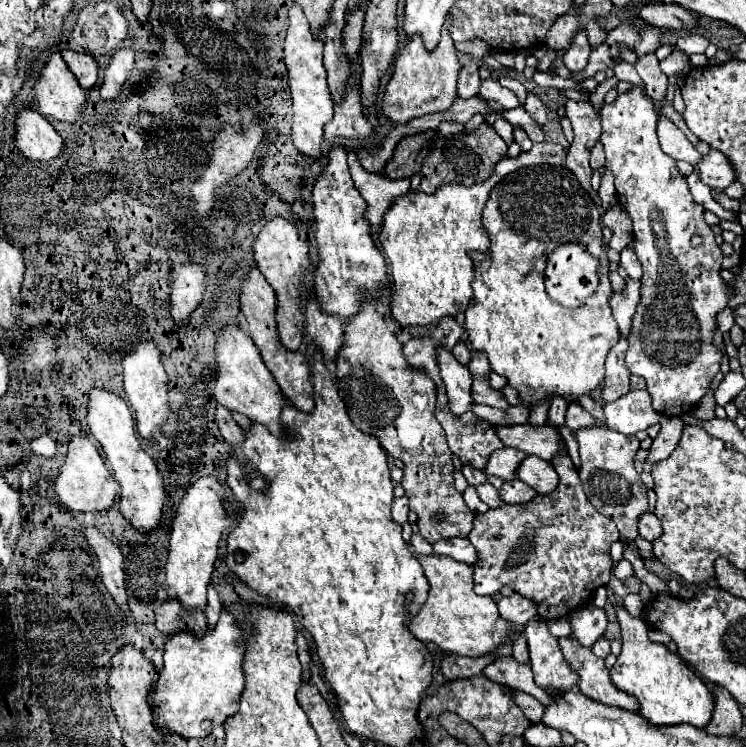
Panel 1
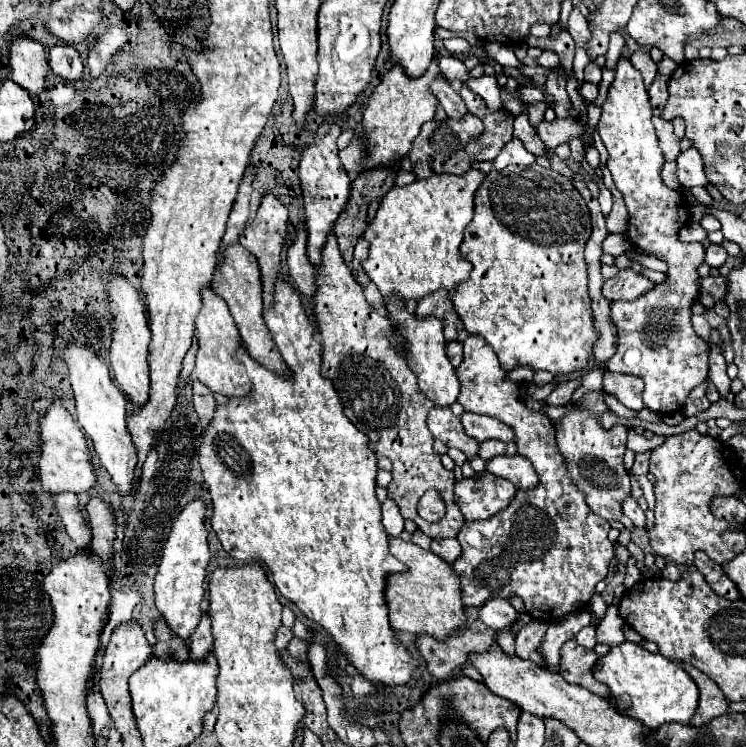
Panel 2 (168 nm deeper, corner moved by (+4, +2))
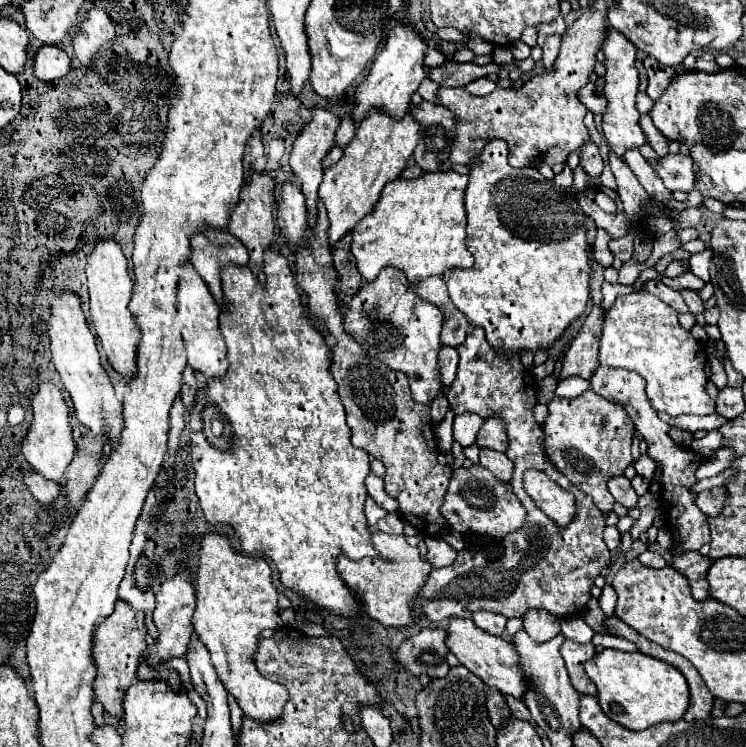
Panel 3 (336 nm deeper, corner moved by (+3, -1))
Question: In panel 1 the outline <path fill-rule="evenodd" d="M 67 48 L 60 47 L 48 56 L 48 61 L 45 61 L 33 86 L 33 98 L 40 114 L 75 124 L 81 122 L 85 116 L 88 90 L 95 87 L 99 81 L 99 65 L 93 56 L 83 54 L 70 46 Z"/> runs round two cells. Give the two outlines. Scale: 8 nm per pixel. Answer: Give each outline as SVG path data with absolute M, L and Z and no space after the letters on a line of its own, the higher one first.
M67 46L68 49L58 49L59 55L68 65L73 76L76 76L80 87L84 90L92 89L99 81L99 65L89 54L83 54L81 51L72 49Z
M58 50L52 52L48 56L48 61L45 61L40 74L37 76L36 84L33 86L33 98L35 98L35 105L38 108L37 112L71 124L79 123L85 116L87 97L88 90L80 87L76 76L73 76Z

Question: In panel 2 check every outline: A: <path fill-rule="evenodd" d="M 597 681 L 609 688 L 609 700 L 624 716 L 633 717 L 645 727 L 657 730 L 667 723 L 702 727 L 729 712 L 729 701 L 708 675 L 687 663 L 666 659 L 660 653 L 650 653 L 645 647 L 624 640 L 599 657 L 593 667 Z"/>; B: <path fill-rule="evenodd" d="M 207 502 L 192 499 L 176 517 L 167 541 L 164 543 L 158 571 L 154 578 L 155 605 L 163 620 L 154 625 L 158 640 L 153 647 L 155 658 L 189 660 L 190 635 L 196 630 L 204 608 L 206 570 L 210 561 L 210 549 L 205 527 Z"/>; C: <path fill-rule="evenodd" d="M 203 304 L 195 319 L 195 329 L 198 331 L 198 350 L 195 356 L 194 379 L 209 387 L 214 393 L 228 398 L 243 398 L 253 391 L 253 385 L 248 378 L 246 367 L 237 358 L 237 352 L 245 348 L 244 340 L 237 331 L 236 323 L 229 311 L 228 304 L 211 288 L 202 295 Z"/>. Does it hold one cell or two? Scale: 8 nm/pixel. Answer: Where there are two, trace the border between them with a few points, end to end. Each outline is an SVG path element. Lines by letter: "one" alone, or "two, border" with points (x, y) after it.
A: two, border (683, 664), (683, 669), (698, 689), (697, 706), (689, 723)
B: two, border (164, 619), (164, 622), (175, 634), (188, 640)
C: one

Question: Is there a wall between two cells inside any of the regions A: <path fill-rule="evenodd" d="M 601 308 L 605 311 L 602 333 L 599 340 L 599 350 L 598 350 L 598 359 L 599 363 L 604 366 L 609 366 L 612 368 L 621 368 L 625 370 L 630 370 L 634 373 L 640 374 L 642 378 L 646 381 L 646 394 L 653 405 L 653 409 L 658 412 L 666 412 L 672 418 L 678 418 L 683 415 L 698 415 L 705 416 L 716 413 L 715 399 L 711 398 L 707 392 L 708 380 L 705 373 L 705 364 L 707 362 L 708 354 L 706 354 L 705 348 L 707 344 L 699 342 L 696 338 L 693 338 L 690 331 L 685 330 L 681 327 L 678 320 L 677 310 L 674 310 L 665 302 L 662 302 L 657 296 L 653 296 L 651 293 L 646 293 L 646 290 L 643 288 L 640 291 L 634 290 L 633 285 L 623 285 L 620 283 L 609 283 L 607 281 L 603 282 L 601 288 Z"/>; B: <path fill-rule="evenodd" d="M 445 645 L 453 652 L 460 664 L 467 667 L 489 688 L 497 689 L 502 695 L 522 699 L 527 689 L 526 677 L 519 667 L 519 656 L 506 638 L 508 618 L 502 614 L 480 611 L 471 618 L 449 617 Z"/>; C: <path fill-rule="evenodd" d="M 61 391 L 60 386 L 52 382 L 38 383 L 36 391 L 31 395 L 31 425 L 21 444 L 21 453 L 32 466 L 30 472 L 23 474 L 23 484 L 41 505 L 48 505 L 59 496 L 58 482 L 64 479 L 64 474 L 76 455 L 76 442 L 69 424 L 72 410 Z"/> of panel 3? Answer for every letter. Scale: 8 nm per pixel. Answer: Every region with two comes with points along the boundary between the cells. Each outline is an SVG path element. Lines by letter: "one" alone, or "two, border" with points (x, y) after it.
A: two, border (634, 292), (621, 294), (605, 311)
B: two, border (471, 617), (472, 621), (479, 628), (494, 635), (504, 636)
C: two, border (32, 469), (34, 468), (44, 477), (57, 482)

